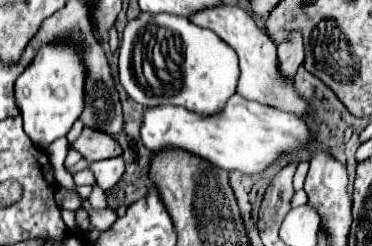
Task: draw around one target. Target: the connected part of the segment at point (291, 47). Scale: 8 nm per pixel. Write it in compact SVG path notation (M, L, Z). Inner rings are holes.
M294 31L290 35L290 41L278 45L278 69L284 79L292 81L298 67L304 61L304 47L302 47L302 35Z

